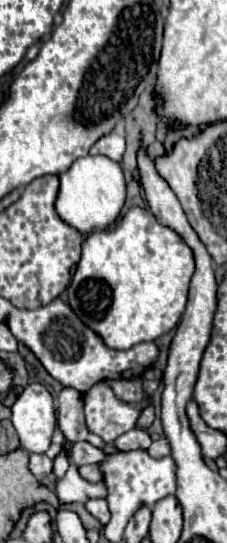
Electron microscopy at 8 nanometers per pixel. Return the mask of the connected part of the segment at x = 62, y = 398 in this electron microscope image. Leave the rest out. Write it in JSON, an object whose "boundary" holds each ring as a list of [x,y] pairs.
{"boundary":[[[63,388],[57,396],[57,422],[59,430],[63,432],[65,440],[77,442],[77,440],[87,440],[93,446],[103,448],[105,442],[87,430],[85,426],[85,416],[83,416],[83,398],[81,392]]]}

